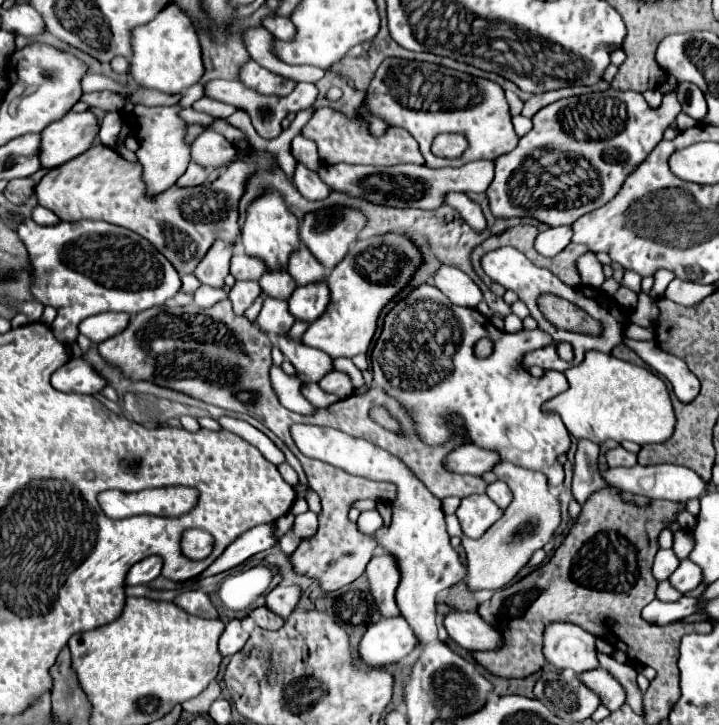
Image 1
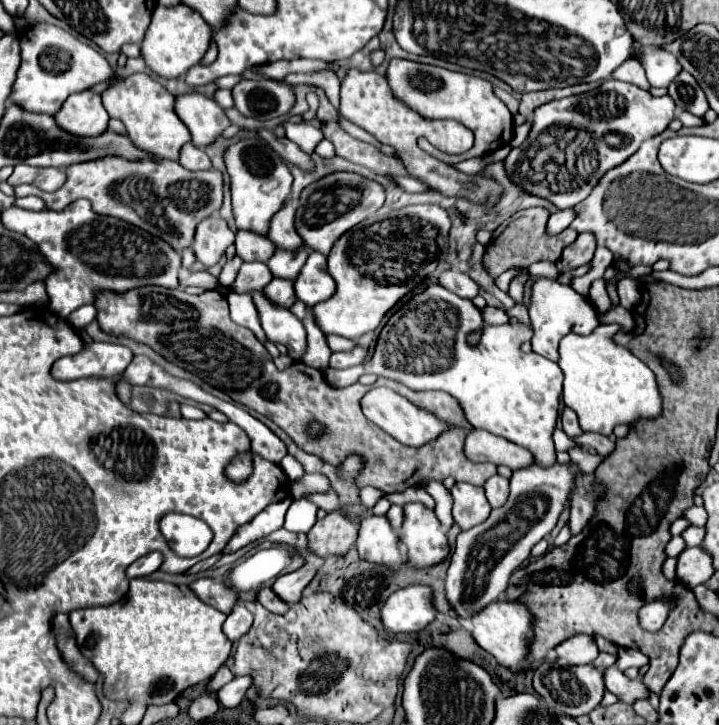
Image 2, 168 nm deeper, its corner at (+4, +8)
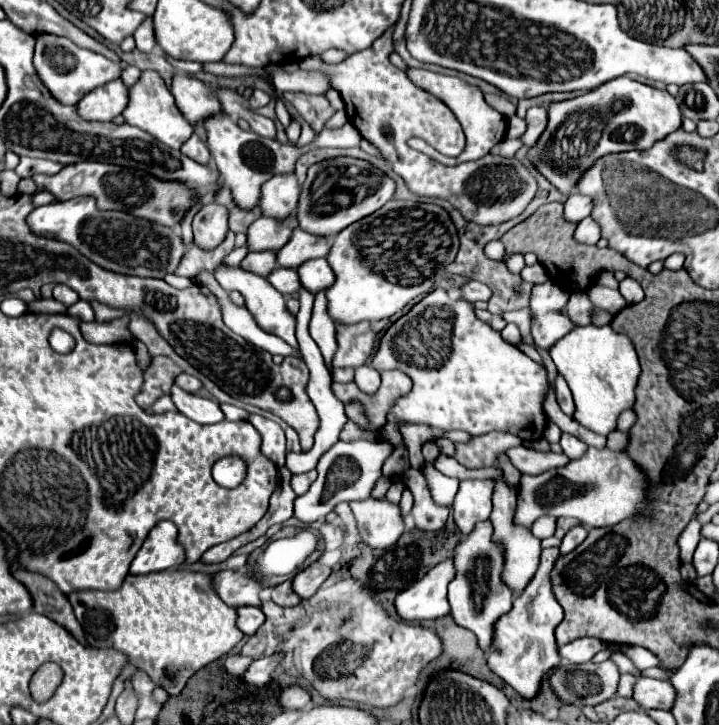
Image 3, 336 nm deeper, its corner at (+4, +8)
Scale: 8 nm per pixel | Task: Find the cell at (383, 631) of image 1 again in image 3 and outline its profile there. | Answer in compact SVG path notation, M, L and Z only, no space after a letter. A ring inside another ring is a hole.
M452 559L436 565L410 589L398 593L394 599L396 613L402 621L426 621L444 617L450 611L446 601L446 587L454 579Z

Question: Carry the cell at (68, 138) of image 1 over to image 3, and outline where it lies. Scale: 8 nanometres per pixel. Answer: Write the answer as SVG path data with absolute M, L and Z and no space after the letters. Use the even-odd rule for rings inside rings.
M116 79L94 91L76 103L78 115L86 121L112 121L124 111L128 103L128 87Z

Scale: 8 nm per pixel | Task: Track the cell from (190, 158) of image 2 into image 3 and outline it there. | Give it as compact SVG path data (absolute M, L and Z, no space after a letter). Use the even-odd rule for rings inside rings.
M194 133L180 149L182 153L186 153L186 157L194 159L194 161L202 161L202 165L208 165L210 163L210 151L208 147L198 139L198 135Z

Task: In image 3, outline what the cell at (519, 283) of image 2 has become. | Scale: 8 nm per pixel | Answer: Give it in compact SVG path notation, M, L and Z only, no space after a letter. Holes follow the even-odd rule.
M538 263L538 265L532 265L532 267L524 267L522 273L520 273L520 277L522 277L522 281L528 281L528 283L536 285L536 283L546 281L546 279L548 279L548 273L546 273L546 269Z

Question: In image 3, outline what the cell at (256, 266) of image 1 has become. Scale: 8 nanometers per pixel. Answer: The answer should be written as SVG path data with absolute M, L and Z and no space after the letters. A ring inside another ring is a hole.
M260 217L248 227L246 245L250 251L278 251L288 243L292 227L296 227L294 217L290 219L290 223L276 221L270 217Z

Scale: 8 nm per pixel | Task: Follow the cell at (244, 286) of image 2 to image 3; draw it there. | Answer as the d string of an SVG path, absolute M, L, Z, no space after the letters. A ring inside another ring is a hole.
M268 251L268 253L248 253L244 257L244 261L240 263L242 269L250 271L250 273L256 273L260 277L268 277L274 267L276 267L276 253L274 251Z

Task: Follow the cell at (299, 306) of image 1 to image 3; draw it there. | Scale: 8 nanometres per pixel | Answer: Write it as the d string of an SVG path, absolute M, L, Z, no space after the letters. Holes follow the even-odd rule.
M324 257L320 259L310 259L306 263L302 263L298 267L298 275L300 275L300 283L306 291L310 291L312 295L326 291L334 281L334 271L330 269L328 261Z

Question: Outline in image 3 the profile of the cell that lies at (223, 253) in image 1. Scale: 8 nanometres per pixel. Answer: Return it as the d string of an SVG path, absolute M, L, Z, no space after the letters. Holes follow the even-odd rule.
M218 203L204 205L194 215L192 229L194 229L194 243L202 251L212 251L214 247L218 247L226 239L226 233L228 233L228 209L218 205Z

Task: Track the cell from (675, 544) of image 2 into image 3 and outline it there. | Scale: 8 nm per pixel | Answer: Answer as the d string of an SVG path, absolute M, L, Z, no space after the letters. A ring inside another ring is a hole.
M696 519L690 521L690 525L680 533L678 537L678 547L680 547L680 561L682 563L690 563L692 561L692 555L694 555L694 549L700 541L700 523Z

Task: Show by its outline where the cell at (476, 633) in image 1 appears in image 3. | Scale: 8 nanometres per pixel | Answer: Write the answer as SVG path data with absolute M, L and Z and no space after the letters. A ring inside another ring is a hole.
M558 547L542 549L536 575L526 585L524 593L514 599L514 607L510 609L510 613L502 615L494 623L494 645L490 645L488 667L526 699L532 699L538 693L540 681L558 665L558 645L554 639L554 629L562 621L564 611L558 605L550 585L550 569L558 555Z

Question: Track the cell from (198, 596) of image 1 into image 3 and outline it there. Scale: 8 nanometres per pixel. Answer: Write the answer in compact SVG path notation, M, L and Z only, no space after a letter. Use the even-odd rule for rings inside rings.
M220 571L214 575L212 579L212 585L214 585L214 591L218 593L218 597L230 605L230 607L242 607L242 605L258 605L260 603L260 597L258 593L262 591L262 585L256 577L250 577L250 575L242 575L238 571Z

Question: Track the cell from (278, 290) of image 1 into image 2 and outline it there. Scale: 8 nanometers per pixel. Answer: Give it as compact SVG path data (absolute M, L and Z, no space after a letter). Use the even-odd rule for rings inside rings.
M302 245L302 249L294 251L286 251L286 249L276 249L276 253L270 257L270 261L266 263L272 271L274 277L282 277L282 279L296 279L302 265L306 263L308 257L308 247Z

